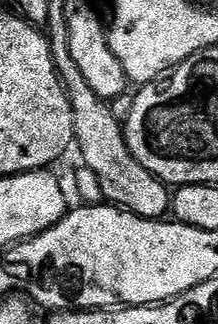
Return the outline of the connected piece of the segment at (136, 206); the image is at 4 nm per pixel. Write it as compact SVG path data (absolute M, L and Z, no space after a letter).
M54 23L48 30L50 51L54 55L54 64L58 76L62 78L62 86L66 88L66 96L72 105L72 125L74 126L74 143L76 151L82 154L81 162L100 181L102 198L107 204L120 207L145 219L165 220L172 207L172 191L167 184L160 182L155 175L148 173L126 144L126 132L123 120L112 117L109 102L96 97L96 92L84 81L80 69L70 52L70 24Z

